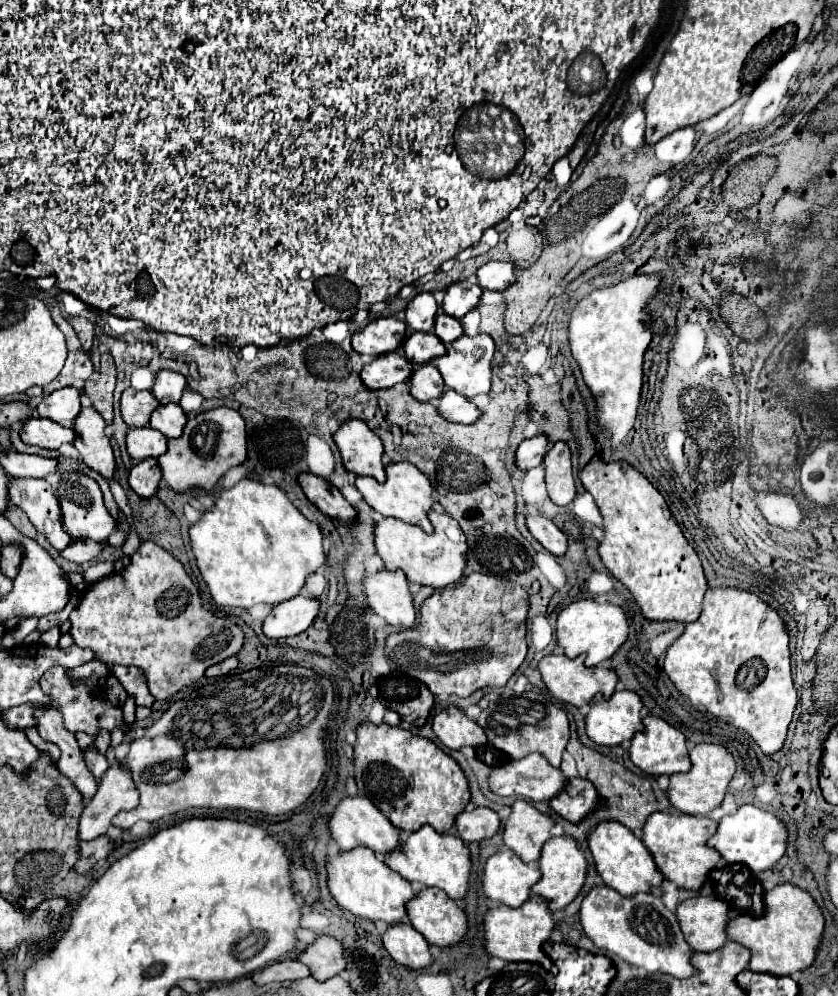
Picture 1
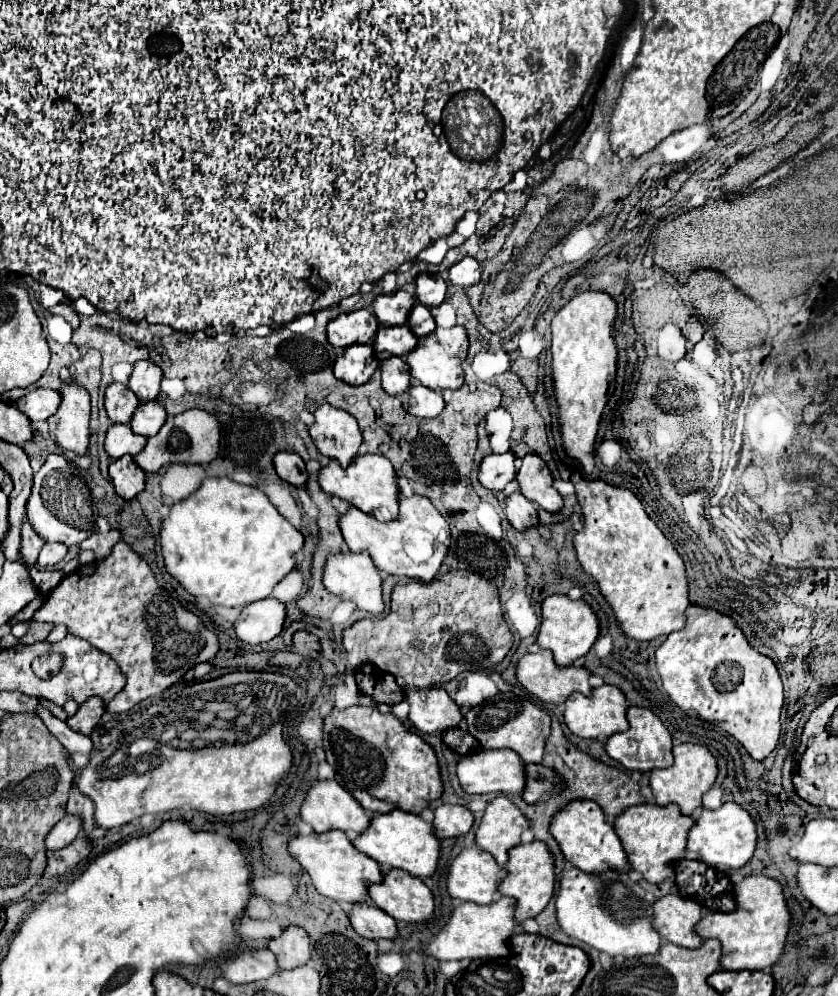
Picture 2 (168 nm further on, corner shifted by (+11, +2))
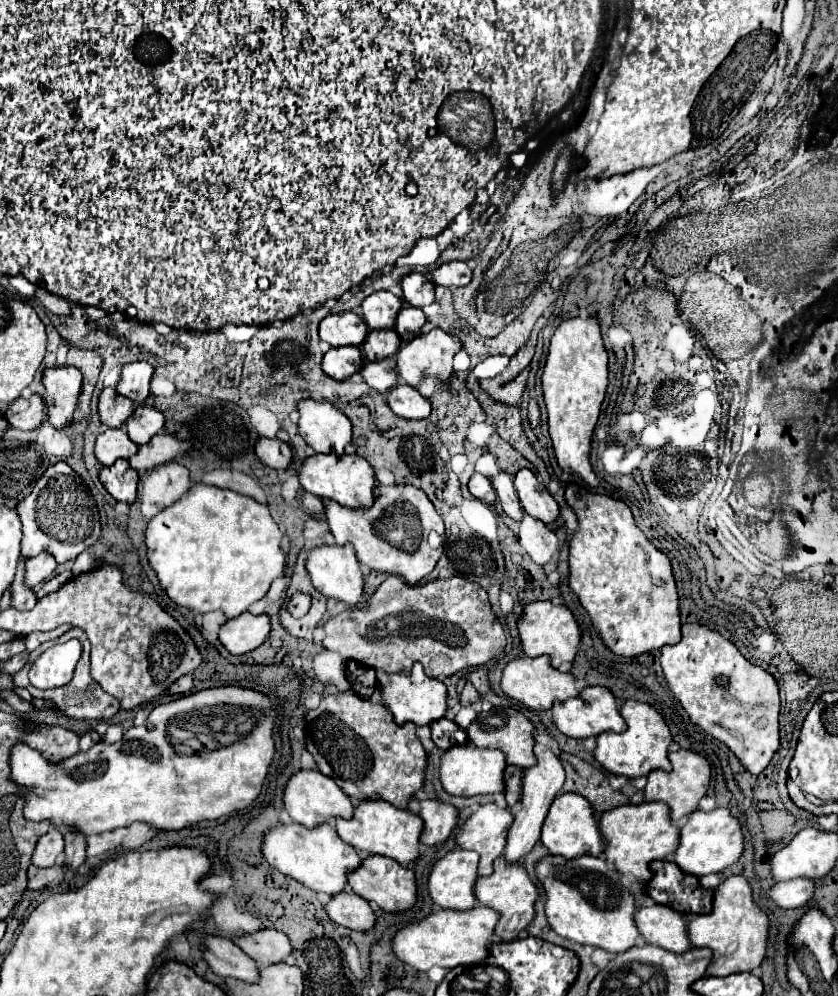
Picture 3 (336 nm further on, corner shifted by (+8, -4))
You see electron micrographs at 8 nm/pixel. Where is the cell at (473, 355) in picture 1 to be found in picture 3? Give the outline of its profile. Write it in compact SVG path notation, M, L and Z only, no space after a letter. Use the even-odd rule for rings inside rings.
M432 329L430 333L404 343L404 347L400 345L394 355L396 373L410 387L416 387L424 377L446 381L452 375L452 357L460 349L462 345L454 335Z

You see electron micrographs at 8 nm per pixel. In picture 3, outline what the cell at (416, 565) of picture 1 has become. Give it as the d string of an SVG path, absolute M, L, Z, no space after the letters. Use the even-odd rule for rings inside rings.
M374 485L374 505L370 509L350 509L332 501L324 501L326 521L338 545L346 541L354 545L362 565L374 571L404 577L416 585L426 577L442 555L444 523L426 495L412 485Z

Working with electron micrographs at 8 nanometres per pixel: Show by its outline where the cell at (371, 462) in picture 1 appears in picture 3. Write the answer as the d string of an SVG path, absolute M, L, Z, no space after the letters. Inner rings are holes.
M302 399L298 413L298 433L316 453L344 453L344 447L352 441L352 425L344 413L330 401L314 399Z

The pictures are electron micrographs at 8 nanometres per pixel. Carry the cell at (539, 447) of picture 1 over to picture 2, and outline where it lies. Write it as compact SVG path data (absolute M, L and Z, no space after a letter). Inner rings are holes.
M513 451L501 455L487 455L479 469L481 485L491 491L503 491L505 485L515 479L515 475L517 475L517 465Z

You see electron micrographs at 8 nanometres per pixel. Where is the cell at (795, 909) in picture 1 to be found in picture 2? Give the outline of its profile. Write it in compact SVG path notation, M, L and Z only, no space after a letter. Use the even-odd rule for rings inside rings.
M749 875L739 885L735 885L737 909L731 913L715 911L697 923L697 933L703 939L719 939L723 945L723 969L727 971L763 971L773 967L783 951L787 933L791 927L791 913L787 909L787 899L779 881L765 875Z

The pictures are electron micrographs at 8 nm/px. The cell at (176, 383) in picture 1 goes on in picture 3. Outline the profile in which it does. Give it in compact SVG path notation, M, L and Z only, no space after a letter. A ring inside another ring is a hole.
M146 361L126 363L120 371L120 381L116 385L116 393L124 395L140 405L150 395L152 373L154 373L154 369Z

